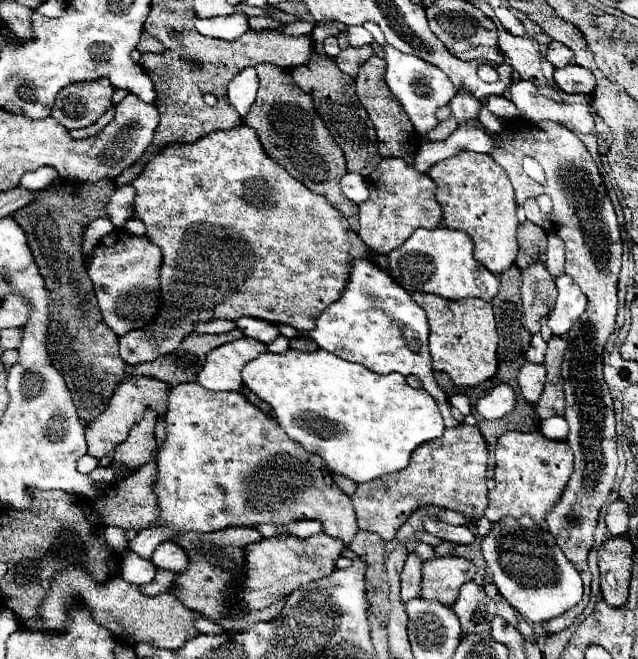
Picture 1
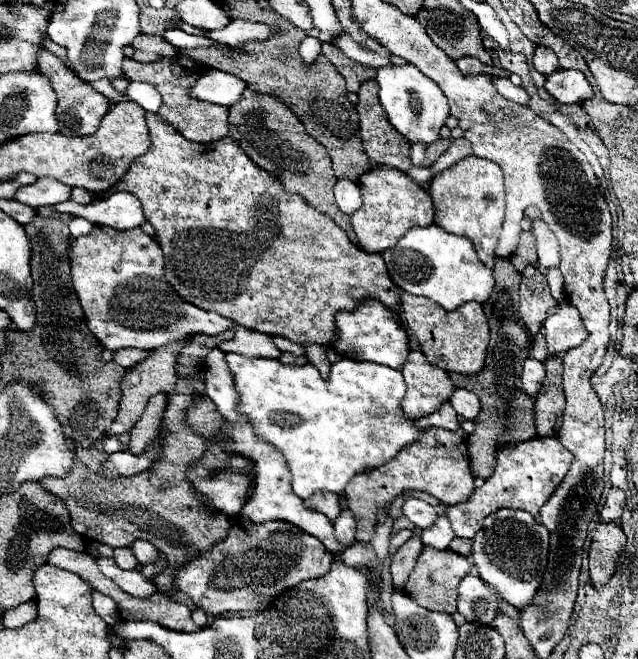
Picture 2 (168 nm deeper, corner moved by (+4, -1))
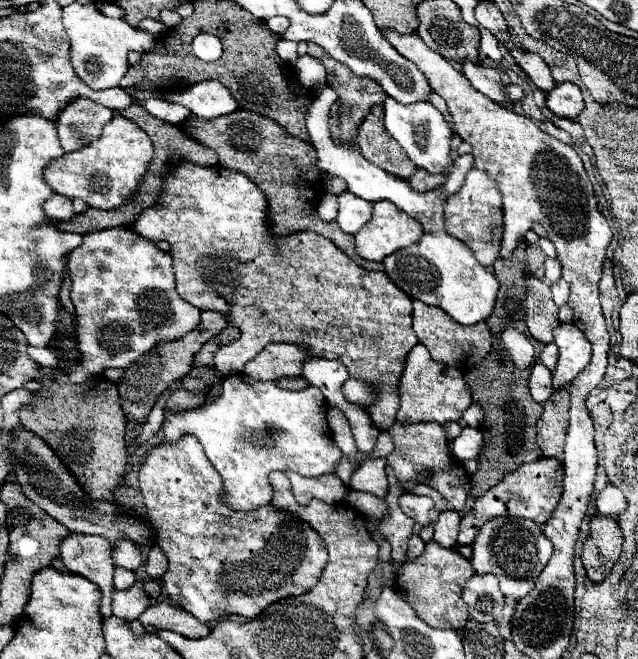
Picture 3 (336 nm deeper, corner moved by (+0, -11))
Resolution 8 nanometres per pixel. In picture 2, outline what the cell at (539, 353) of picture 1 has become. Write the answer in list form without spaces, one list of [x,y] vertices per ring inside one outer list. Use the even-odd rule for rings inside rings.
[[[542,334],[534,336],[534,340],[532,340],[532,348],[530,348],[530,356],[532,356],[532,358],[536,358],[536,360],[540,360],[540,362],[544,362],[544,360],[548,358],[546,340],[544,340],[544,336],[542,336]]]

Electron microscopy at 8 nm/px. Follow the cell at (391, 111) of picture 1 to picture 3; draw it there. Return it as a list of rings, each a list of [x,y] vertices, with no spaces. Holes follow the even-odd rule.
[[[376,104],[364,118],[358,128],[356,140],[364,158],[368,158],[382,170],[404,180],[408,180],[408,176],[412,176],[412,172],[416,170],[412,160],[408,160],[408,154],[400,148],[400,144],[392,140],[392,136],[388,136],[388,130],[384,128],[384,108],[380,104]]]

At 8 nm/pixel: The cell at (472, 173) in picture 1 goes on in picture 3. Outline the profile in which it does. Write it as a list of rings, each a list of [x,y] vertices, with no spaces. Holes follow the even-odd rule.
[[[472,168],[466,174],[464,186],[448,196],[444,206],[444,218],[446,218],[446,232],[454,238],[462,240],[466,246],[472,248],[476,254],[476,260],[490,270],[494,260],[498,258],[498,246],[502,242],[502,200],[500,200],[500,188],[496,188],[496,180],[488,176],[488,172]]]

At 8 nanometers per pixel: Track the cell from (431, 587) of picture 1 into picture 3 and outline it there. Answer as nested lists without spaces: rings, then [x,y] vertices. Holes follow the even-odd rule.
[[[428,542],[422,556],[418,556],[416,560],[402,566],[398,580],[394,584],[394,590],[432,628],[460,630],[468,622],[468,610],[466,610],[466,604],[462,602],[460,594],[462,594],[464,584],[472,576],[474,576],[472,564],[464,556],[460,556],[456,550],[442,548],[436,542]]]

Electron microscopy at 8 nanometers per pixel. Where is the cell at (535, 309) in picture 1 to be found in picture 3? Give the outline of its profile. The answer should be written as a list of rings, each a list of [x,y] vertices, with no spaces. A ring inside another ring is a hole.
[[[528,278],[526,326],[530,336],[542,344],[548,344],[554,340],[552,330],[558,324],[558,306],[552,300],[550,286],[540,278]]]

